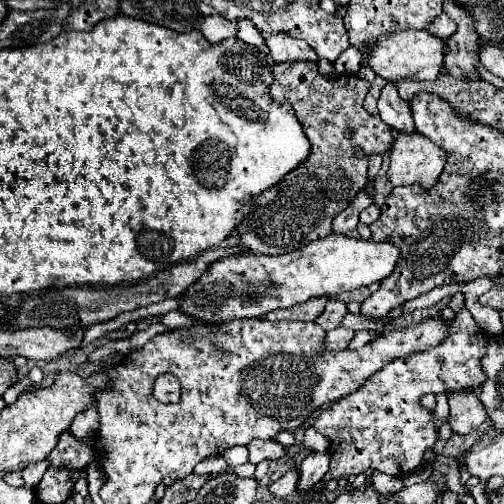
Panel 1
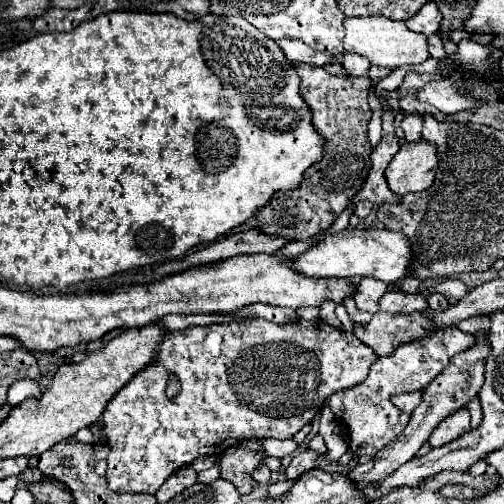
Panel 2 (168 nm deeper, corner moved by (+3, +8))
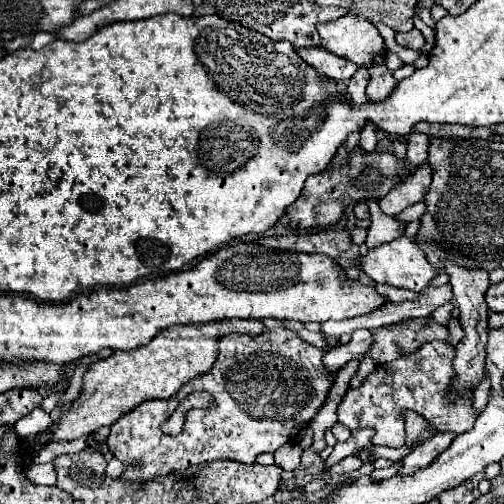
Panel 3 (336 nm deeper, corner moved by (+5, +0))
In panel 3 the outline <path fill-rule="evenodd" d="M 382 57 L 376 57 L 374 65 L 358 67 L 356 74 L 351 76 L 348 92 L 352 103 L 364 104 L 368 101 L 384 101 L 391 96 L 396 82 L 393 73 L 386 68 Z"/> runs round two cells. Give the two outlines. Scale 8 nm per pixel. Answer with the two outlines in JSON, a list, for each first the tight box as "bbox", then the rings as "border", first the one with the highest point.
[{"bbox":[366,57,396,101],"border":[[[376,57],[376,63],[368,67],[368,86],[366,95],[368,101],[384,101],[391,96],[396,82],[393,73],[386,68],[382,57]]]},{"bbox":[348,67,368,105],"border":[[[358,67],[356,74],[351,76],[348,84],[348,92],[351,95],[352,103],[360,105],[368,102],[366,89],[368,86],[368,68]]]}]

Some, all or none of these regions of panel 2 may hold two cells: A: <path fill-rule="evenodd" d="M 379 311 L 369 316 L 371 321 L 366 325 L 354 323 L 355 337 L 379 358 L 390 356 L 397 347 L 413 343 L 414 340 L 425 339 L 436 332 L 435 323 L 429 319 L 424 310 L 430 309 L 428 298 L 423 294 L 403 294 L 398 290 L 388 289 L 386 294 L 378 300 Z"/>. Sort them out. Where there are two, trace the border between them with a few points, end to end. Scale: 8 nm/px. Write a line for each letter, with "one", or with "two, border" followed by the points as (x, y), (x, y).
A: two, border (379, 311), (409, 312), (418, 310), (423, 312)

